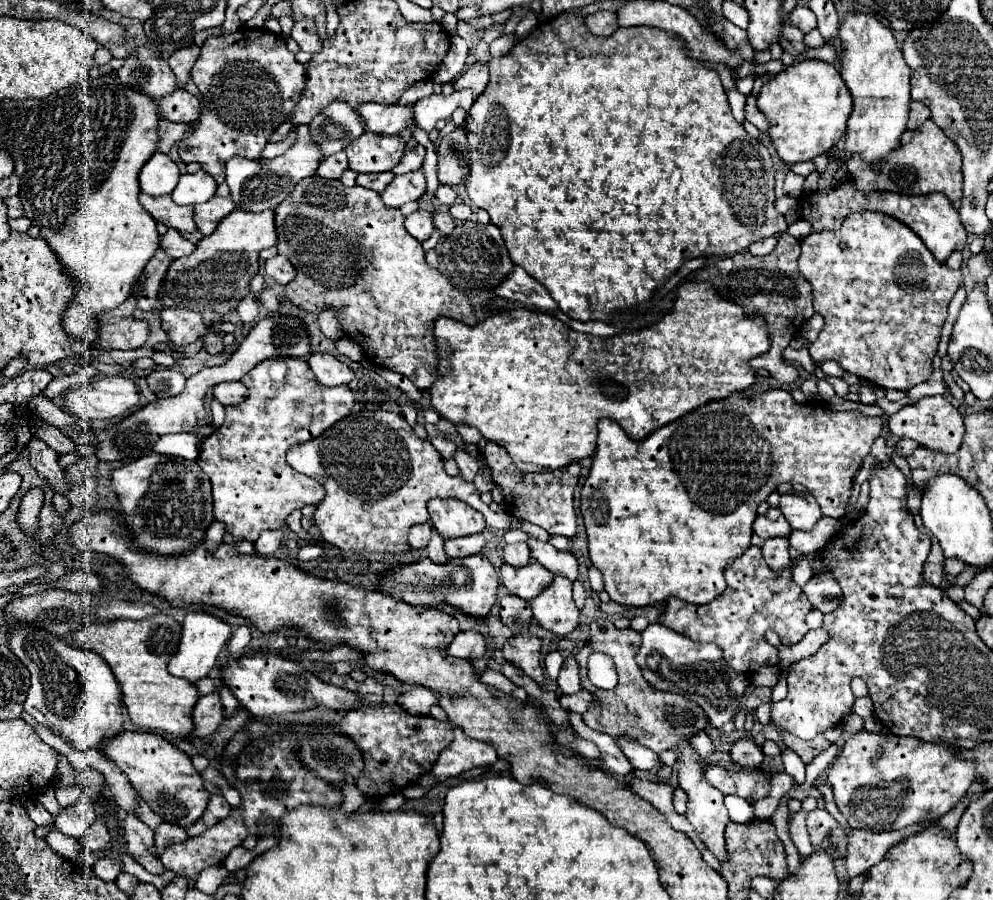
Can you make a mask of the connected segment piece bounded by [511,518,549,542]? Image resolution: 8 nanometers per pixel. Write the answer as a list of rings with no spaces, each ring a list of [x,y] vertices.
[[[513,518],[513,524],[511,524],[513,528],[523,528],[527,534],[531,534],[531,536],[535,536],[535,538],[539,538],[539,540],[549,540],[549,534],[543,530],[543,528],[537,528],[537,526],[533,526],[533,524],[529,524],[529,522],[521,522],[521,520],[515,520]]]

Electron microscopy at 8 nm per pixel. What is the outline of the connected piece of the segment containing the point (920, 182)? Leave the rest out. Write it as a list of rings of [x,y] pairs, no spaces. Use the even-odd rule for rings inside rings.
[[[927,120],[921,124],[915,132],[909,144],[895,148],[889,152],[887,158],[879,160],[877,164],[865,164],[859,154],[853,154],[847,160],[849,174],[855,182],[855,188],[861,192],[873,192],[873,190],[887,190],[897,194],[931,194],[941,192],[951,202],[961,198],[963,188],[963,176],[961,176],[961,152],[957,150],[957,144],[953,144],[933,120]]]

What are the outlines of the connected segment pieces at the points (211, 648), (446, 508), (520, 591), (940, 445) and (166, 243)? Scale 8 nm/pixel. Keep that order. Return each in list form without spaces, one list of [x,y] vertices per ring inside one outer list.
[[[203,612],[187,614],[185,622],[183,622],[183,630],[181,630],[179,648],[177,648],[175,656],[169,660],[169,674],[177,676],[177,678],[185,678],[191,684],[195,684],[197,680],[205,678],[211,672],[211,668],[217,662],[217,654],[229,642],[229,638],[231,638],[229,624],[225,624],[217,616],[203,614]]]
[[[431,500],[429,502],[429,514],[431,514],[431,526],[447,540],[447,538],[459,538],[459,536],[471,536],[485,530],[483,514],[473,510],[461,500]]]
[[[529,562],[521,568],[503,564],[499,574],[503,586],[511,594],[521,596],[523,600],[533,600],[535,596],[539,596],[547,586],[551,586],[555,578],[555,574],[549,572],[545,566],[541,566],[539,562]]]
[[[945,396],[921,398],[919,402],[901,408],[893,416],[889,416],[889,430],[899,438],[911,438],[919,442],[923,448],[929,448],[933,452],[947,452],[947,454],[953,454],[959,450],[965,434],[965,426],[959,410],[951,406]]]
[[[167,230],[167,234],[161,238],[161,248],[173,258],[183,258],[195,250],[195,244],[185,240],[177,230]]]

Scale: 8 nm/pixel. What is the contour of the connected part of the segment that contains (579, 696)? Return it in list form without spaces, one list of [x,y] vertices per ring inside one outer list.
[[[579,690],[577,694],[571,694],[571,696],[565,696],[565,694],[563,694],[563,696],[559,698],[559,702],[561,702],[561,706],[563,706],[565,710],[577,712],[577,714],[583,714],[583,712],[589,708],[591,700],[593,700],[593,694],[591,694],[591,692],[585,692],[585,690]]]

